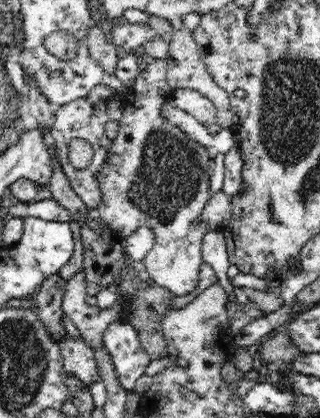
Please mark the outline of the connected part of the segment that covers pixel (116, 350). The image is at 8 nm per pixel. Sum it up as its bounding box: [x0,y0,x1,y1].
[103,319,151,392]

